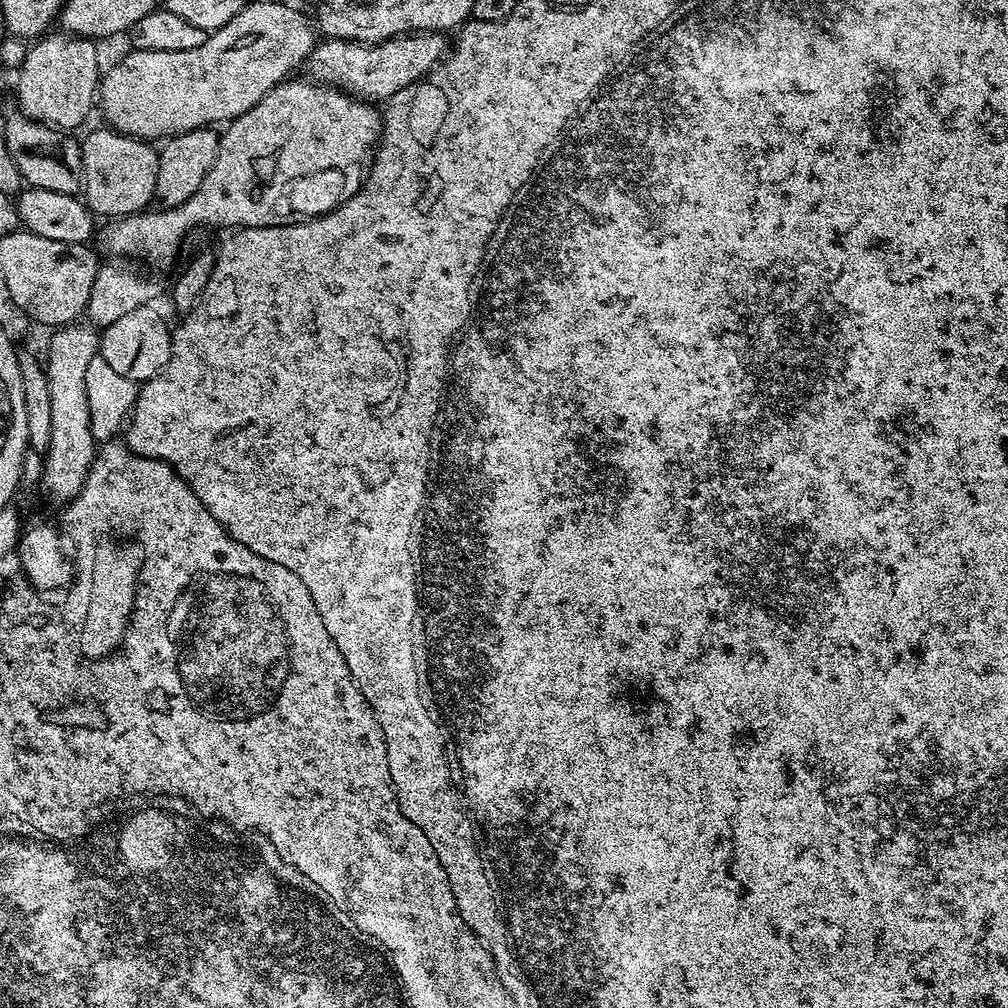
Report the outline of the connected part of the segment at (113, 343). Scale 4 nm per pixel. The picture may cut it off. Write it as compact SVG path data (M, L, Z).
M156 306L139 308L118 318L118 322L100 332L100 357L122 378L137 382L152 380L170 362L172 328Z

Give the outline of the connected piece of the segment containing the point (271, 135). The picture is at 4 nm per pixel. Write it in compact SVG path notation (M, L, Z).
M289 78L270 90L270 94L266 94L266 98L258 102L258 106L246 110L246 114L231 121L223 129L220 153L214 166L210 166L206 178L202 178L202 186L198 186L198 190L194 190L194 194L186 198L182 206L145 210L135 216L105 223L108 225L98 232L99 251L104 251L108 258L127 258L132 262L145 260L149 264L145 265L152 270L156 270L156 267L168 268L179 258L184 239L195 228L260 228L260 220L264 220L268 204L272 204L272 200L280 196L280 188L284 188L284 184L288 184L292 176L300 176L300 172L312 174L320 170L340 170L348 174L352 172L351 168L363 169L373 159L378 147L382 131L381 109L375 103L349 96L331 83L311 84L308 80L296 79Z

